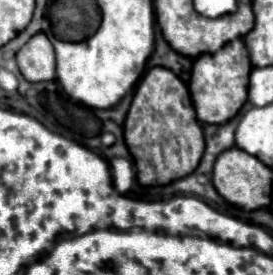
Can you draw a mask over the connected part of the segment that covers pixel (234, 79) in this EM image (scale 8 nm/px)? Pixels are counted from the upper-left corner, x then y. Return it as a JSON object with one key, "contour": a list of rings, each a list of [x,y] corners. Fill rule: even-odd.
{"contour":[[[239,38],[225,44],[219,52],[201,54],[193,64],[193,72],[191,72],[191,80],[189,80],[189,92],[191,92],[195,112],[197,112],[197,120],[203,124],[229,122],[247,100],[251,68],[253,66],[251,66],[247,48],[245,48],[243,40],[239,40]]]}

